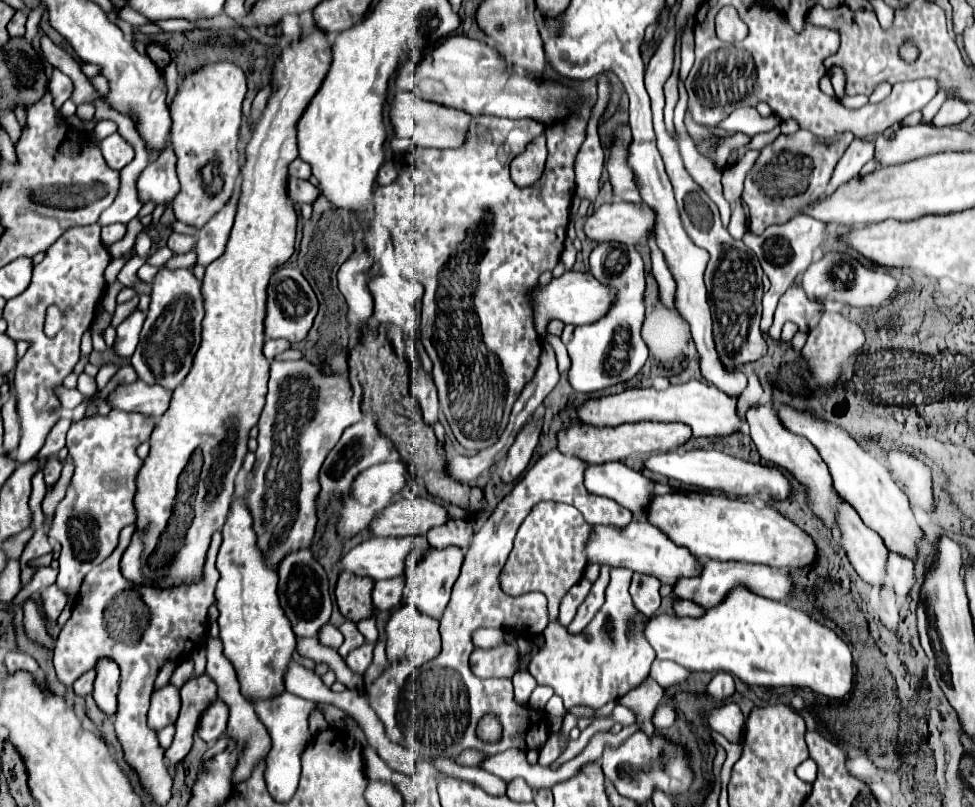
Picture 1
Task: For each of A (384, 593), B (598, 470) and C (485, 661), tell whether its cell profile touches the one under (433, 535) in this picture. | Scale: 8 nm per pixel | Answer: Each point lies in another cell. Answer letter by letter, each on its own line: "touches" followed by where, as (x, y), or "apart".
A: apart
B: apart
C: apart

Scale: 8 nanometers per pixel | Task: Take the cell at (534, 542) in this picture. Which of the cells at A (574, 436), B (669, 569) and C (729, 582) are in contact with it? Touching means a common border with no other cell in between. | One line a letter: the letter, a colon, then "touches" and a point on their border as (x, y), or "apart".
A: apart
B: touches (584, 545)
C: apart

